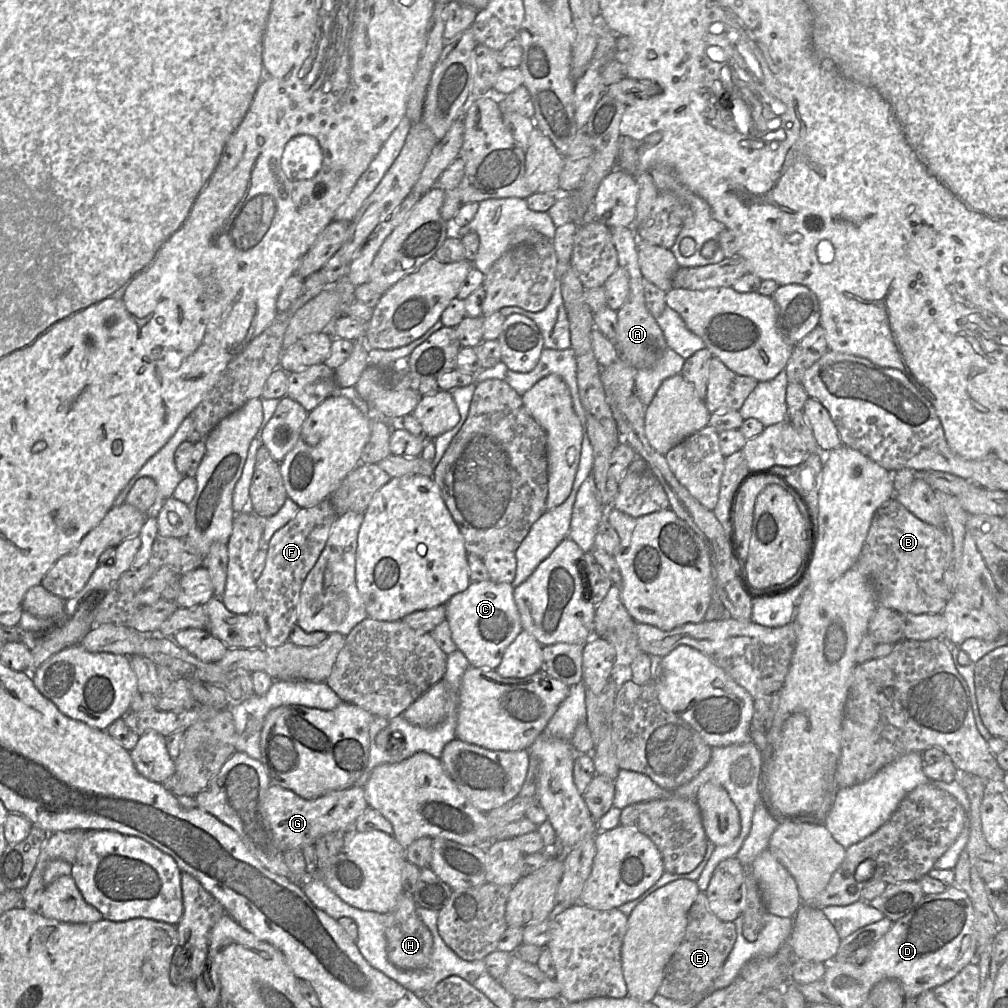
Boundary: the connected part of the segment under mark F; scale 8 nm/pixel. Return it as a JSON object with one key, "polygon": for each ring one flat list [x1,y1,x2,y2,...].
{"polygon":[[330,499,323,500,312,507,301,508,295,518,271,537,264,570,256,580,256,596,251,611,263,648,275,648,289,640,298,620,304,580,321,555,337,517]]}

